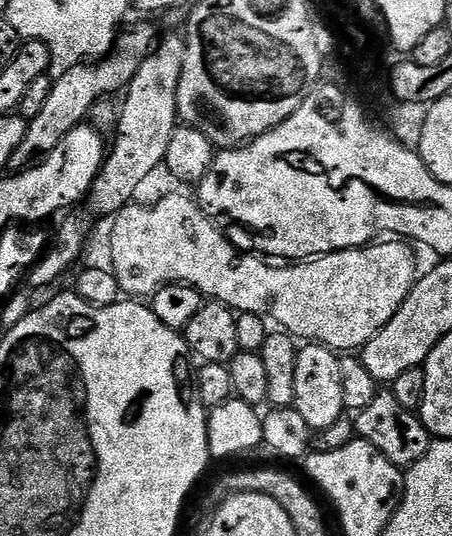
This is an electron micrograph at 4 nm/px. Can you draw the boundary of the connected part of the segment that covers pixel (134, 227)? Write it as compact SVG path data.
M170 194L155 206L138 205L131 204L118 211L113 219L114 227L110 230L109 265L123 295L153 296L160 286L185 282L188 286L195 286L207 299L229 306L238 314L261 314L271 323L279 322L282 325L279 327L294 335L295 339L329 346L335 352L361 351L368 340L372 340L372 336L376 336L376 332L380 332L392 316L396 316L420 274L413 252L402 240L382 240L390 242L379 241L356 250L338 250L334 254L323 254L321 258L302 260L297 264L269 266L253 253L239 253L227 235L214 227L217 226L215 219L207 216L193 197Z

